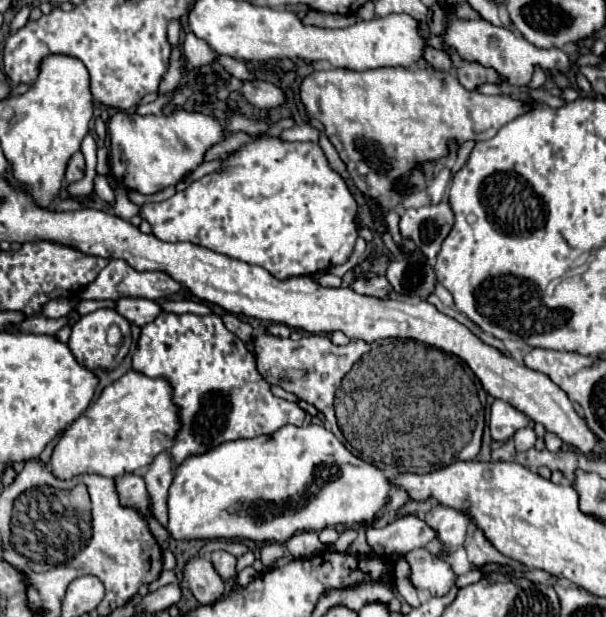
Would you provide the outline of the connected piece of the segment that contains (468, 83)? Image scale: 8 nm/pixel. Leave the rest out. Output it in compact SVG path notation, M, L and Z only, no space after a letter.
M451 54L451 60L457 66L457 78L459 78L459 82L465 88L469 88L469 90L475 90L475 86L481 84L481 82L495 82L497 84L501 80L501 76L495 70L479 66L475 62L465 62L457 54Z

